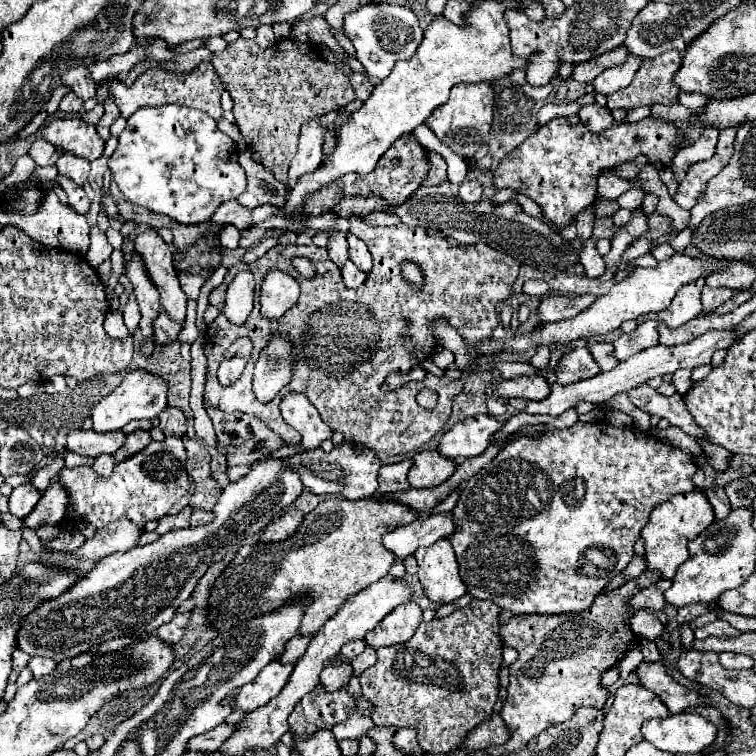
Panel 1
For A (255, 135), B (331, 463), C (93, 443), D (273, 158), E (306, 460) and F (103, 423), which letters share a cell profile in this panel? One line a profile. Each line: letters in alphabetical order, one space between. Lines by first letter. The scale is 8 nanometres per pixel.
A D
B E
C
F

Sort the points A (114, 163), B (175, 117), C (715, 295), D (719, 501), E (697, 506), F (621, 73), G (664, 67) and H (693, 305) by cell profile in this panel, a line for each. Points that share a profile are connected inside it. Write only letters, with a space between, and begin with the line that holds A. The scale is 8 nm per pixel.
A B
C
D
E
F
G
H

